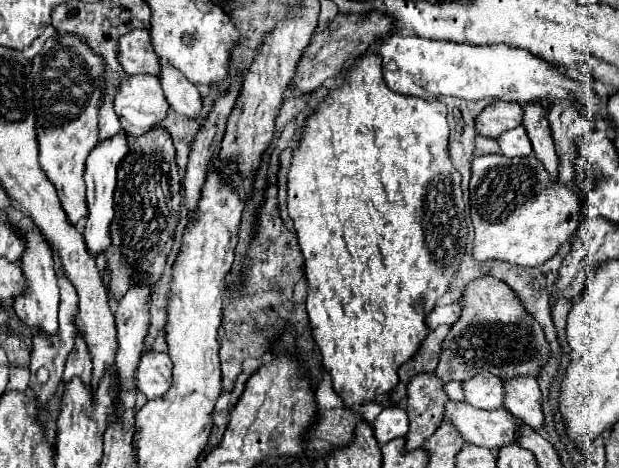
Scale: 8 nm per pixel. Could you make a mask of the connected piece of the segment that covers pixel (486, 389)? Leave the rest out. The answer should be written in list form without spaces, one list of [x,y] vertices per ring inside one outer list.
[[[479,373],[463,381],[465,403],[477,409],[497,409],[501,407],[501,379],[491,373]]]

